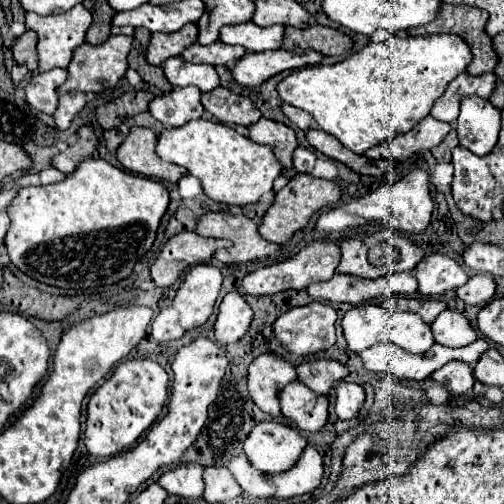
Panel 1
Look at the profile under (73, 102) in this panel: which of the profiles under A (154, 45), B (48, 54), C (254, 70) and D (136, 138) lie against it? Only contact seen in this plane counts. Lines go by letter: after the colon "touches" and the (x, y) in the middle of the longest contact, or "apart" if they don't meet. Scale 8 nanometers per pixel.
A: apart
B: apart
C: apart
D: apart

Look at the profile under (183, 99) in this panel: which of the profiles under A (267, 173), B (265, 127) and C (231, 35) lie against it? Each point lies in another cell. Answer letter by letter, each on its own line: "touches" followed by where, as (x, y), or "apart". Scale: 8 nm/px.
A: touches (183, 123)
B: apart
C: apart

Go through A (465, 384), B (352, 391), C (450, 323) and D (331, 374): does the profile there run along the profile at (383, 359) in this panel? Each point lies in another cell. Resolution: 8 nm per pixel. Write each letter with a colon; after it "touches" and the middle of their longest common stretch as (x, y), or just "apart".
A: touches (448, 362)
B: apart
C: touches (456, 347)
D: apart

